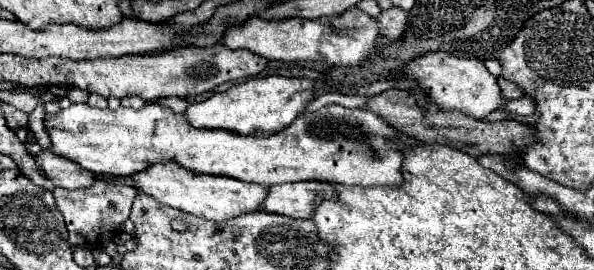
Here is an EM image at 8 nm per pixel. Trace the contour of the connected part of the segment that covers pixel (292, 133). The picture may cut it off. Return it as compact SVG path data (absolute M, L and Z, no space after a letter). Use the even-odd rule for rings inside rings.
M72 104L54 116L46 114L44 128L54 154L94 174L130 176L154 162L176 160L192 172L230 176L260 186L298 180L324 180L348 186L396 186L402 182L402 152L388 146L386 140L396 136L400 144L416 144L414 138L398 134L376 114L338 104L298 116L288 128L268 138L238 138L238 134L226 134L226 130L194 130L182 114L156 104L146 104L142 110L124 106L118 110L100 110L88 104Z

